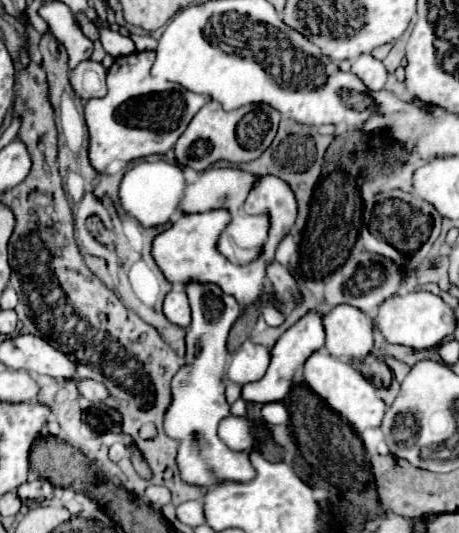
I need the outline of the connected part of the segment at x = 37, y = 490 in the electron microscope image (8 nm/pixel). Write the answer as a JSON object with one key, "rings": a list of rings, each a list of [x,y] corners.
{"rings":[[[35,478],[35,480],[29,480],[25,482],[21,488],[19,488],[19,498],[25,502],[25,500],[43,500],[43,498],[53,498],[55,494],[55,486],[51,486],[47,480],[41,480],[41,478]]]}

